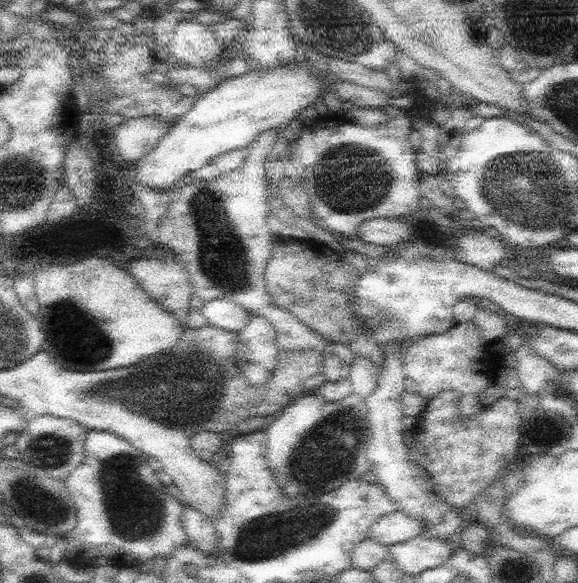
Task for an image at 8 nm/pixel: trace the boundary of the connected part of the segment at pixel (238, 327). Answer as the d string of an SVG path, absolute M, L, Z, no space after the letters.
M215 298L207 302L203 308L199 306L201 314L205 316L207 326L215 326L219 330L227 332L241 332L247 326L247 320L251 318L251 312L247 312L243 306L229 298Z

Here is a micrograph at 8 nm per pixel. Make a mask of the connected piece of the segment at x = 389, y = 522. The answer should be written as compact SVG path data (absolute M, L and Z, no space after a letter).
M393 512L393 514L385 514L377 522L373 522L367 530L365 540L373 540L383 546L391 546L391 544L399 544L399 542L419 536L421 530L423 530L421 520L415 520L405 512Z

